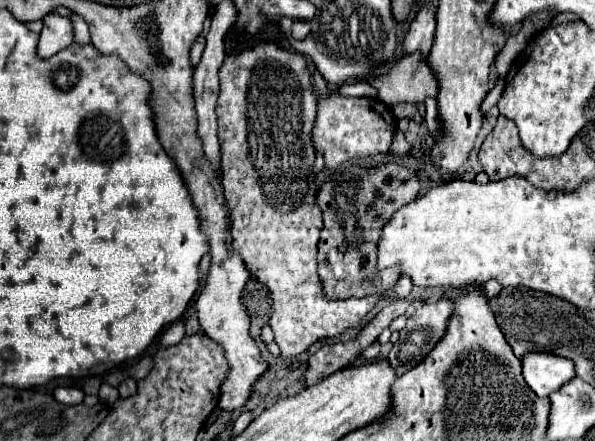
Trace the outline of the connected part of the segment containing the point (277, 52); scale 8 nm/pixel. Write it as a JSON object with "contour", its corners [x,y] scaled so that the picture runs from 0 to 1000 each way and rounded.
{"contour":[[[440,95],[413,118],[403,118],[397,127],[380,127],[373,154],[370,154],[370,218],[363,231],[363,268],[366,268],[366,317],[370,317],[370,381],[373,381],[373,426],[376,426],[376,444],[380,458],[387,467],[387,494],[390,494],[390,558],[393,567],[407,580],[407,590],[413,594],[417,612],[424,617],[424,626],[454,653],[457,676],[461,676],[461,707],[454,721],[454,739],[461,744],[461,771],[471,785],[471,798],[477,812],[491,812],[501,807],[508,798],[514,798],[524,780],[548,771],[548,766],[565,766],[575,753],[582,753],[585,744],[598,744],[612,717],[635,689],[632,671],[612,671],[612,676],[582,676],[582,680],[558,680],[545,667],[541,658],[541,635],[534,626],[534,544],[538,544],[538,522],[541,522],[541,476],[531,463],[531,390],[528,390],[528,327],[524,327],[524,290],[528,290],[528,272],[531,272],[531,213],[528,213],[528,195],[524,195],[524,168],[521,168],[521,150],[518,136],[504,122],[494,118],[481,118],[474,109],[467,109],[457,95]]]}

